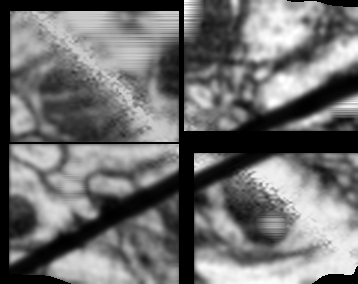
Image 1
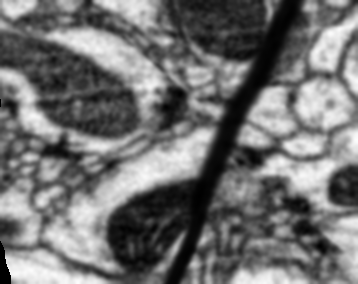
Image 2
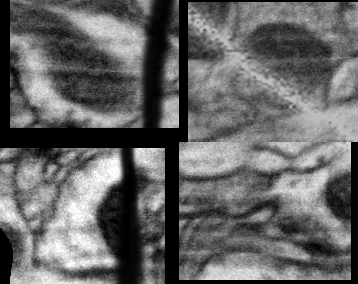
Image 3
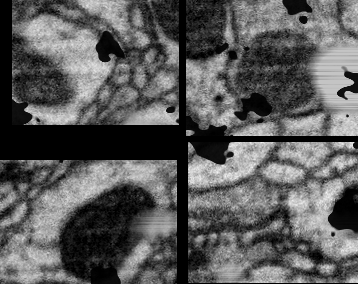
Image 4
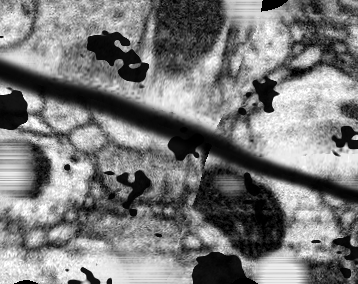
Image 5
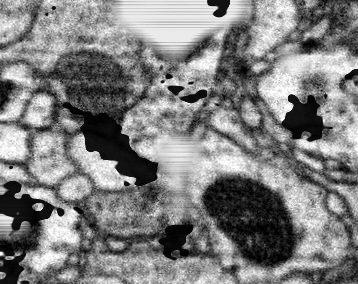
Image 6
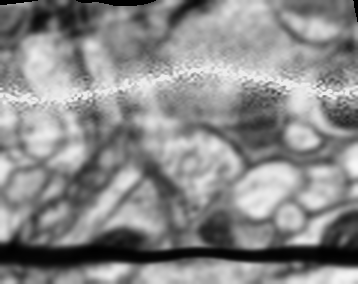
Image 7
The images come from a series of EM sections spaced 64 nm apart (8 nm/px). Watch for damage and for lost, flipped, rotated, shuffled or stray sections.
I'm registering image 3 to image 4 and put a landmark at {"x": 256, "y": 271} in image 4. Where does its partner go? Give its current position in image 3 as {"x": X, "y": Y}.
{"x": 229, "y": 255}

